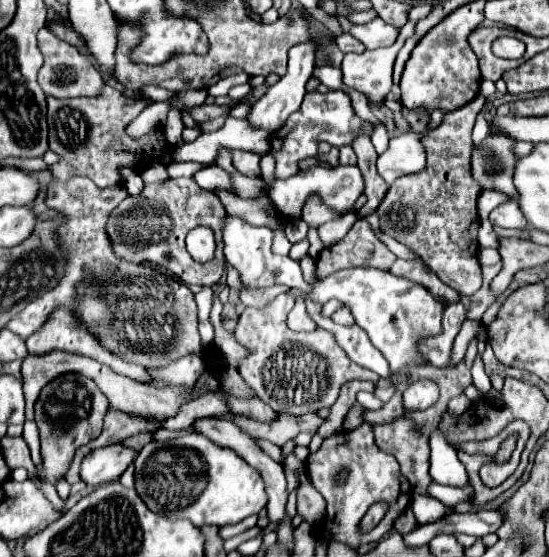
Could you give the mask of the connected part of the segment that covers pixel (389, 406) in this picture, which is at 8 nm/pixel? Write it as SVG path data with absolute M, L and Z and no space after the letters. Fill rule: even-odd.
M395 390L394 395L390 399L389 402L387 402L381 410L377 411L371 411L367 410L363 416L363 423L369 423L369 424L382 424L385 422L390 422L393 420L391 418L391 413L393 413L394 419L400 416L402 414L402 402L399 400L393 400L393 398L402 398L402 393L398 390ZM395 406L401 406L399 408L395 408Z

